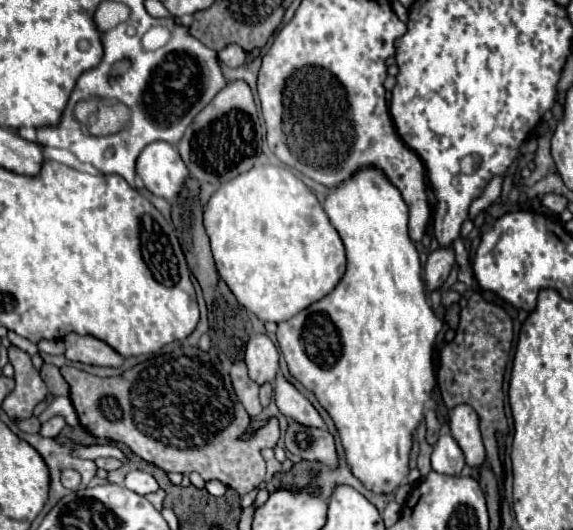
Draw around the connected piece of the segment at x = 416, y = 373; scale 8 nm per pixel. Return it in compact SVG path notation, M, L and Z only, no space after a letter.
M363 169L359 173L355 173L355 177L351 177L351 181L345 181L343 185L335 187L327 199L325 199L325 213L331 221L331 225L337 229L339 237L345 241L345 251L347 251L347 271L343 275L343 279L337 283L337 287L325 295L323 299L319 299L317 303L309 305L307 309L299 311L295 317L291 317L289 321L279 323L277 329L277 341L279 347L283 351L283 357L287 361L289 373L303 383L303 387L307 391L311 391L317 401L321 403L321 407L329 413L329 417L333 419L341 445L345 449L345 459L347 465L351 469L351 473L375 495L389 495L393 493L401 481L409 475L409 453L413 447L413 435L423 419L423 403L431 397L431 391L435 387L435 359L433 359L433 343L437 333L441 331L441 321L437 319L437 315L433 313L429 301L427 301L427 291L425 291L425 283L421 279L421 261L419 261L419 253L413 245L413 241L409 239L409 231L407 231L407 219L409 219L409 209L407 205L403 205L403 197L399 197L399 189L395 189L387 177L383 177L383 173L379 173L379 169Z

